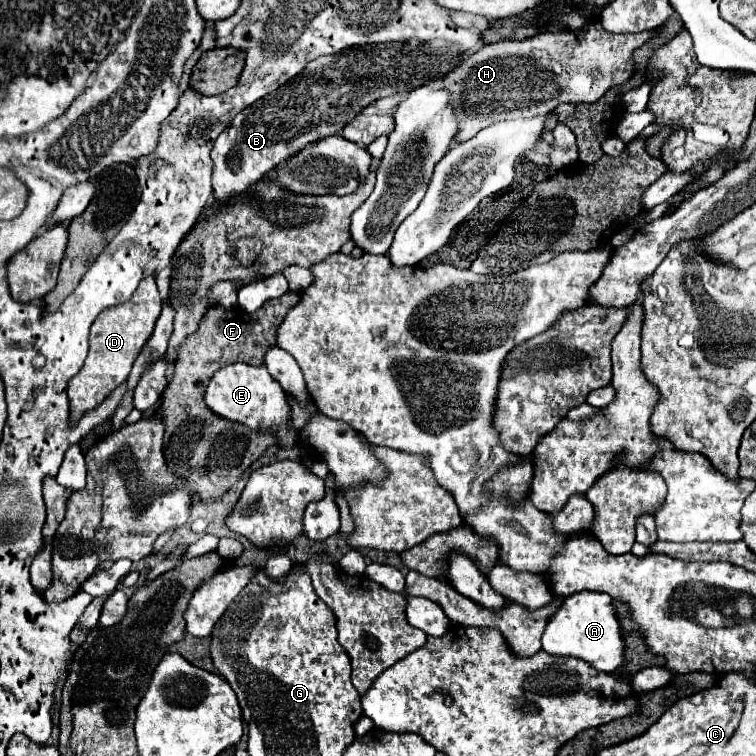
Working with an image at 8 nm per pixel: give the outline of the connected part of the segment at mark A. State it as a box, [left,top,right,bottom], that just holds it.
[542,592,624,672]

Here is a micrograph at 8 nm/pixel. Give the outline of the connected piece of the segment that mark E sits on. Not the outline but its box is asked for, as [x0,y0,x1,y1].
[204,364,298,446]

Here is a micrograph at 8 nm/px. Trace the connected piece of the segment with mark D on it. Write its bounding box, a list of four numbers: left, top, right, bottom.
[66,278,160,426]

